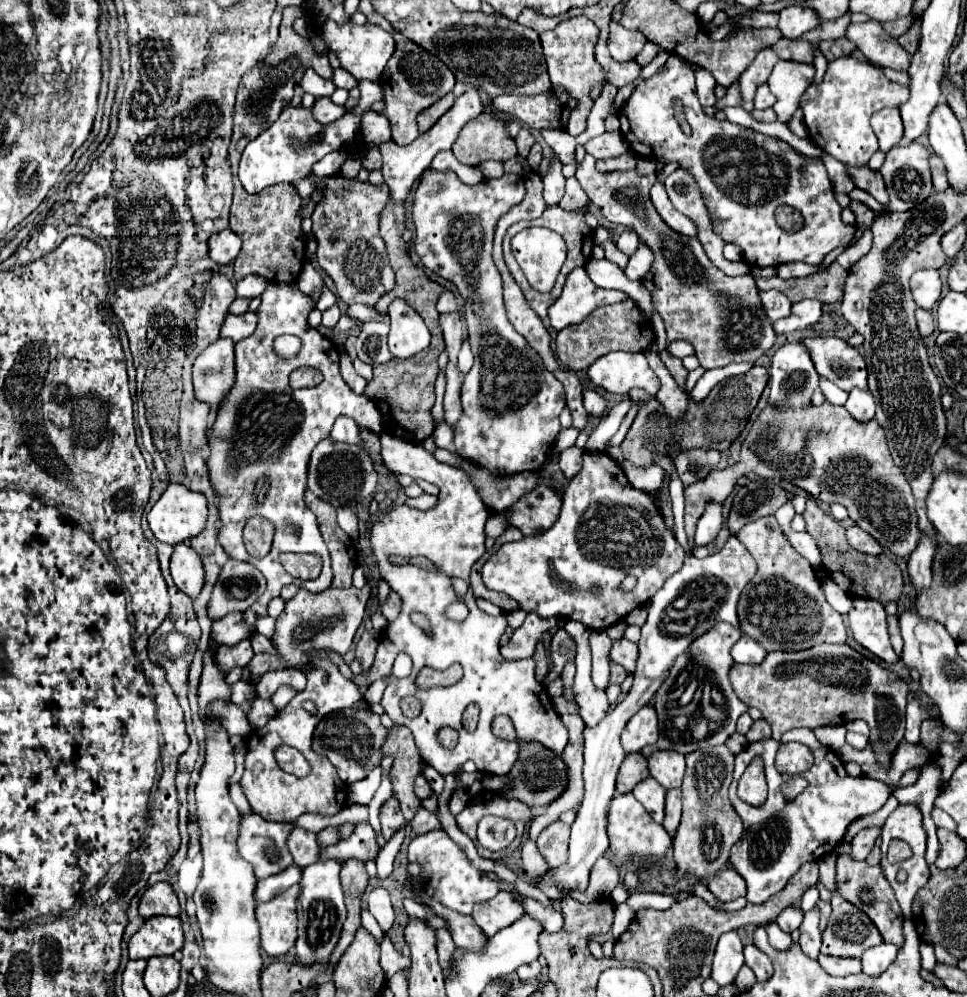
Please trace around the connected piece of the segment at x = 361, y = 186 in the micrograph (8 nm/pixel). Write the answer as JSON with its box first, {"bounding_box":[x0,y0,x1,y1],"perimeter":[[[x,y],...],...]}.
{"bounding_box":[313,178,395,306],"perimeter":[[[327,178],[325,198],[313,212],[313,236],[317,238],[317,262],[333,278],[339,298],[349,304],[373,306],[395,286],[385,242],[379,236],[379,214],[387,204],[387,184],[369,184],[357,178]]]}

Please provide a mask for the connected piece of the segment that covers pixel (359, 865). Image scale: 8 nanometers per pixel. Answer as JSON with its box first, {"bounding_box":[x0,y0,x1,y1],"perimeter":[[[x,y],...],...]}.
{"bounding_box":[325,860,369,978],"perimeter":[[[347,860],[343,864],[343,870],[341,870],[341,882],[343,882],[345,904],[347,904],[347,912],[349,914],[347,914],[347,920],[343,924],[343,932],[341,932],[339,944],[335,946],[335,950],[331,954],[331,968],[327,970],[325,978],[331,978],[337,960],[349,948],[349,944],[353,942],[353,936],[355,936],[357,928],[361,926],[361,894],[365,892],[367,882],[369,882],[369,876],[367,876],[367,870],[365,870],[365,862]]]}

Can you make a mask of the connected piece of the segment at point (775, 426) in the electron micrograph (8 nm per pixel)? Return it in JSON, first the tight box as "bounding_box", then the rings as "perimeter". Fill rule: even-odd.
{"bounding_box":[685,402,919,556],"perimeter":[[[823,402],[821,406],[811,404],[803,410],[771,410],[771,406],[765,406],[743,440],[741,460],[725,470],[713,470],[703,482],[685,488],[689,550],[695,548],[695,524],[705,506],[711,500],[725,502],[733,492],[735,480],[749,472],[759,478],[789,480],[821,502],[843,504],[857,526],[897,556],[909,556],[917,548],[919,528],[911,486],[893,464],[885,432],[875,420],[867,424],[857,422],[843,406],[831,402]]]}

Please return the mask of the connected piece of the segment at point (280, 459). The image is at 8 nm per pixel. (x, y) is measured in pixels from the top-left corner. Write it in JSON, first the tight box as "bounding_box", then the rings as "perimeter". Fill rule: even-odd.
{"bounding_box":[207,282,383,630],"perimeter":[[[271,282],[265,292],[261,294],[261,304],[257,310],[259,322],[257,322],[257,330],[235,344],[235,362],[237,362],[237,378],[235,378],[235,386],[229,392],[227,400],[223,402],[223,406],[219,408],[217,420],[213,424],[213,438],[207,444],[209,446],[209,474],[211,474],[211,484],[215,488],[215,492],[219,494],[219,516],[223,522],[223,528],[219,532],[219,544],[223,546],[223,550],[227,552],[227,556],[235,558],[235,560],[243,560],[243,562],[251,562],[255,568],[259,568],[267,580],[267,590],[263,592],[263,596],[259,598],[259,602],[255,602],[247,612],[245,612],[245,622],[255,630],[255,620],[259,616],[267,616],[267,604],[271,598],[279,596],[281,588],[287,584],[295,584],[299,588],[307,588],[309,592],[323,592],[331,588],[331,560],[329,560],[329,552],[327,546],[321,538],[319,526],[317,526],[317,518],[315,514],[307,508],[307,504],[303,502],[303,492],[307,490],[307,462],[309,456],[313,452],[313,448],[323,440],[329,438],[331,428],[335,424],[335,420],[339,416],[347,416],[353,418],[361,428],[373,432],[373,434],[381,434],[383,432],[383,422],[381,422],[381,414],[379,408],[375,406],[375,402],[371,402],[365,396],[357,396],[341,378],[339,374],[339,350],[335,346],[333,340],[321,336],[315,328],[311,328],[307,324],[307,316],[313,310],[313,302],[307,294],[303,294],[297,284],[275,284]],[[281,334],[293,334],[297,338],[301,338],[301,350],[297,356],[293,358],[279,358],[273,352],[273,340]],[[299,366],[313,366],[323,374],[323,382],[315,388],[303,388],[303,390],[293,390],[289,386],[289,374],[293,370],[297,370]],[[253,516],[263,516],[267,520],[271,520],[275,524],[275,538],[273,538],[273,546],[271,552],[265,558],[253,558],[247,554],[245,544],[243,544],[243,526],[249,518]],[[293,526],[299,526],[301,532],[295,534]],[[281,552],[301,552],[301,554],[317,554],[323,560],[323,568],[321,574],[317,576],[317,580],[299,580],[293,578],[285,572],[285,568],[279,562],[279,554]]]}

